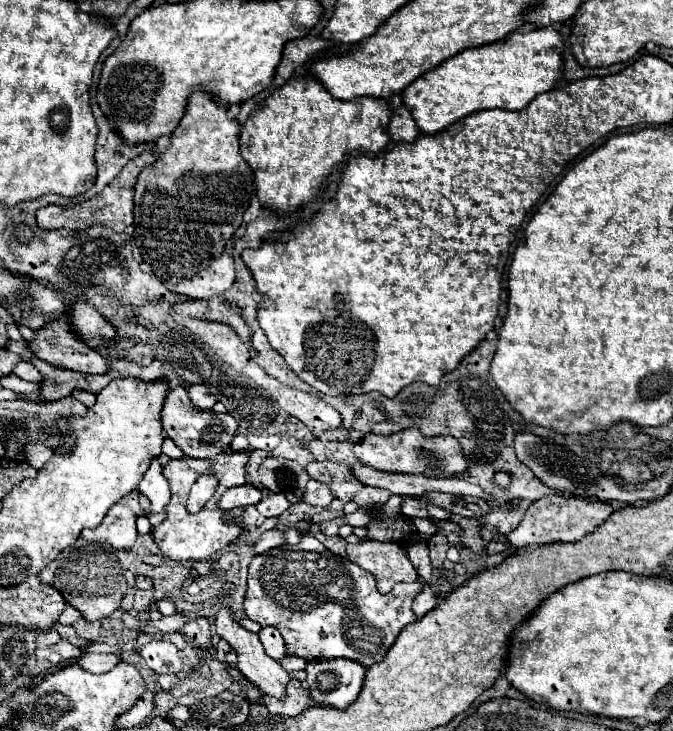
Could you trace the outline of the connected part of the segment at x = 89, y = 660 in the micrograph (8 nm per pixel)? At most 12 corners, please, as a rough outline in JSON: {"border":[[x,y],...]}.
{"border":[[83,654],[77,666],[105,674],[121,662],[119,654]]}

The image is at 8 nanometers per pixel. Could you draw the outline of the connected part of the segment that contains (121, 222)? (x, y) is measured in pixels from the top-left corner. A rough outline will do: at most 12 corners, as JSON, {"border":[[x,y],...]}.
{"border":[[153,154],[137,156],[95,198],[37,210],[43,230],[133,224],[133,186]]}

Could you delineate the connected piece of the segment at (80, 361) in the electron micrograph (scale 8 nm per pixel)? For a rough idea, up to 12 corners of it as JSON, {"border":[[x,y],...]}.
{"border":[[45,324],[29,346],[77,374],[109,372],[107,360],[71,330]]}

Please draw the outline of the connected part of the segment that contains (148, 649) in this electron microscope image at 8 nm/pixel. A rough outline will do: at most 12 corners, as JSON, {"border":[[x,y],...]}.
{"border":[[167,640],[139,650],[157,674],[187,670],[179,648]]}

